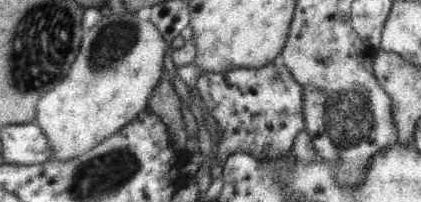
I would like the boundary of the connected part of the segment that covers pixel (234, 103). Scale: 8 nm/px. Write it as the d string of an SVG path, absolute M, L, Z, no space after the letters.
M277 58L259 68L233 68L227 72L201 72L196 89L207 111L216 120L221 139L215 159L225 161L234 151L261 159L289 152L299 131L305 132L302 118L302 87Z

